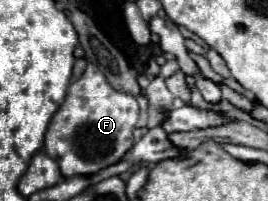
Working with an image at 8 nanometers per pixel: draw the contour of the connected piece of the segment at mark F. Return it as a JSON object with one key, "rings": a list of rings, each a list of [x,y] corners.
{"rings":[[[87,64],[83,76],[69,86],[61,108],[49,122],[45,152],[57,160],[65,178],[97,172],[121,160],[121,156],[133,146],[133,128],[137,118],[137,100],[131,94],[117,92],[95,64]]]}

